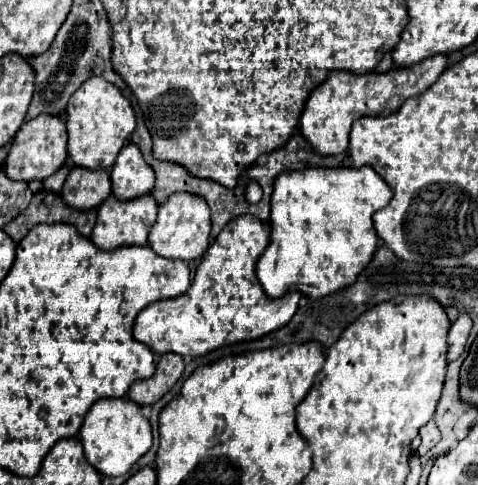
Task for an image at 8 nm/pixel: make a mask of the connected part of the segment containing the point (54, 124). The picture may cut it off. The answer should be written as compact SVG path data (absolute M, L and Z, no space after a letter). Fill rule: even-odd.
M39 115L27 123L23 123L13 139L5 161L5 175L13 181L33 181L33 179L47 179L59 167L63 167L67 159L67 129L59 117L53 115Z

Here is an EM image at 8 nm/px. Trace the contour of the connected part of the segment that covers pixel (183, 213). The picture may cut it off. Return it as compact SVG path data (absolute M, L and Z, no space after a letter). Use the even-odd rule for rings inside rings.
M175 193L159 207L157 221L149 231L149 247L157 255L167 259L193 261L207 251L209 235L211 235L211 217L207 203L203 203L203 199L191 193Z

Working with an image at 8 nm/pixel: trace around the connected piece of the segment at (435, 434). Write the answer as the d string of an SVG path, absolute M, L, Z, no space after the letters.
M431 419L427 425L421 427L419 435L421 435L421 445L419 445L419 449L417 449L417 455L425 455L425 453L441 439L439 429L437 429L437 425L435 425L433 419Z

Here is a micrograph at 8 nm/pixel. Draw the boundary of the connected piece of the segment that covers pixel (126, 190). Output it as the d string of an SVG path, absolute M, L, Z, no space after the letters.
M127 143L119 151L119 155L109 171L109 177L111 177L113 195L123 201L149 193L155 183L153 169L145 163L143 155L139 153L139 149L133 143Z

